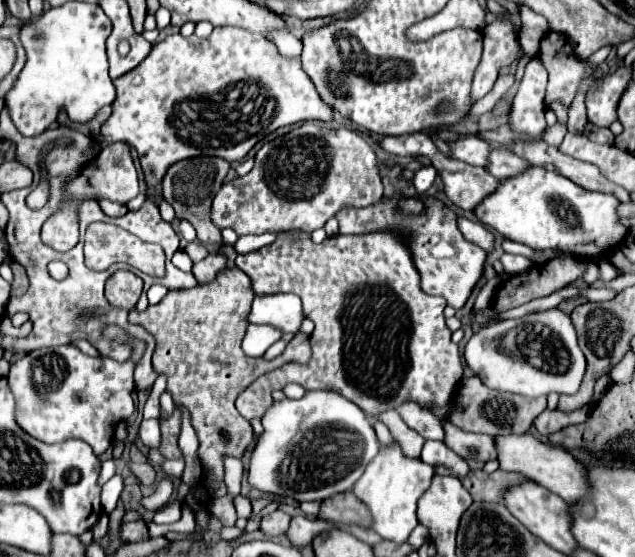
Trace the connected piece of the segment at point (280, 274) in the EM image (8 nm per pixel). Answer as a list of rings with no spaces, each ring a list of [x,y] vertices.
[[[301,233],[301,237],[279,235],[271,245],[237,255],[235,263],[251,277],[255,295],[295,293],[303,301],[303,315],[315,323],[315,329],[309,337],[313,355],[307,365],[287,363],[279,369],[273,369],[253,381],[237,397],[235,407],[245,419],[263,417],[265,409],[273,403],[271,391],[283,389],[291,381],[309,391],[335,391],[359,405],[371,417],[377,417],[377,413],[393,409],[403,401],[417,401],[427,409],[431,409],[433,403],[445,405],[455,393],[463,377],[463,363],[459,347],[451,343],[451,331],[445,325],[443,309],[447,303],[443,297],[431,297],[421,291],[419,273],[413,267],[411,253],[395,233],[333,235],[323,243],[313,243],[311,235],[307,233]]]

